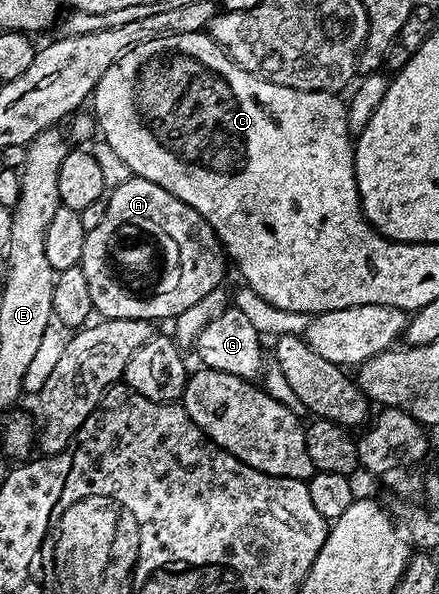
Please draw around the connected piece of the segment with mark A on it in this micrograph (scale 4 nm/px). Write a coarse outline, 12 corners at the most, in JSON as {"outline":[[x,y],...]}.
{"outline":[[132,177],[86,232],[80,266],[102,319],[173,320],[192,295],[128,297],[104,257],[124,227],[211,227],[168,189]]}

